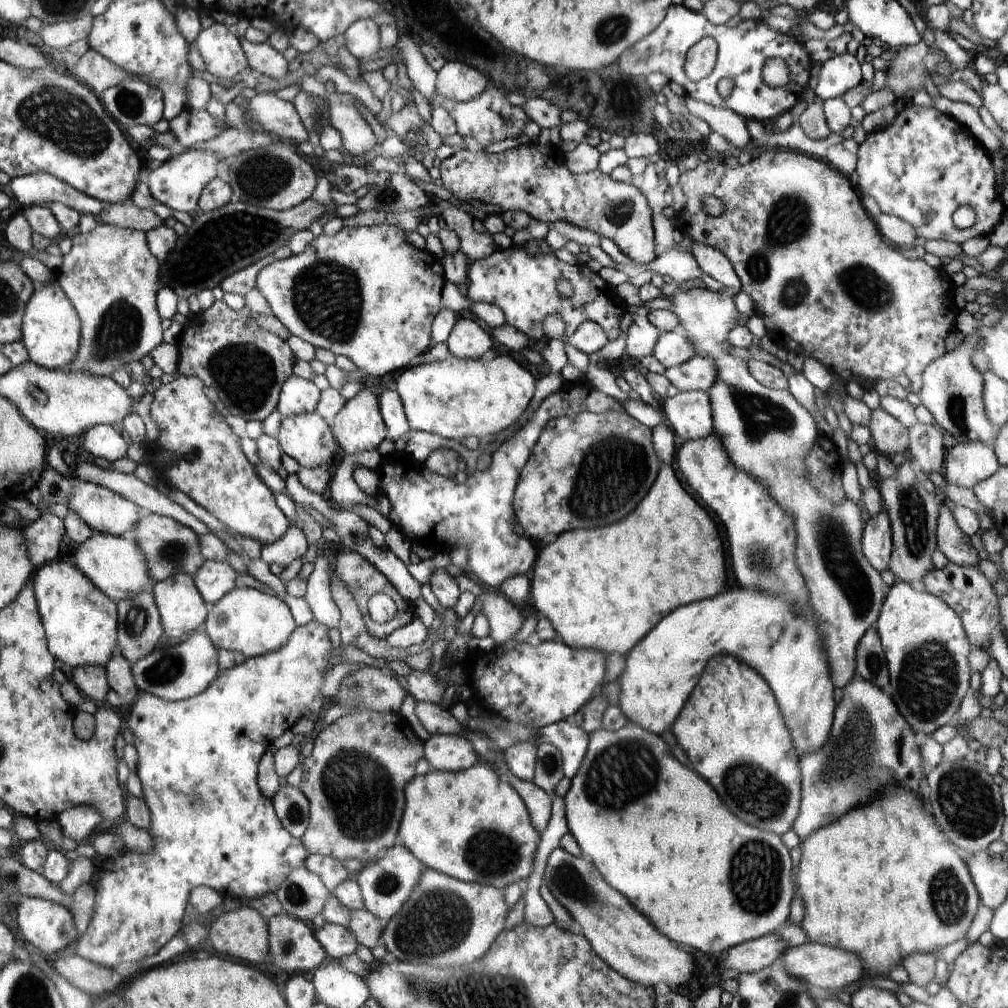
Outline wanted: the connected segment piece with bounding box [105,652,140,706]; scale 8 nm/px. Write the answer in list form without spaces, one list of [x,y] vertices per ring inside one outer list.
[[[118,652],[108,660],[105,666],[109,688],[114,690],[124,706],[133,706],[140,692],[137,690],[130,662]]]

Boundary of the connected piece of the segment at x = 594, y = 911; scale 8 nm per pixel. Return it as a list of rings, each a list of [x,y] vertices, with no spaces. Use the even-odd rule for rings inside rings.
[[[561,847],[552,850],[548,856],[546,870],[544,870],[544,883],[552,896],[570,913],[572,919],[576,920],[583,928],[584,937],[588,940],[594,953],[613,970],[622,974],[626,979],[642,984],[646,988],[652,988],[655,991],[676,991],[678,987],[689,983],[694,970],[694,960],[688,952],[678,948],[678,944],[658,932],[658,928],[650,923],[650,920],[626,900],[624,894],[620,894],[616,888],[612,888],[598,868],[594,867],[591,861],[581,860],[572,856]]]

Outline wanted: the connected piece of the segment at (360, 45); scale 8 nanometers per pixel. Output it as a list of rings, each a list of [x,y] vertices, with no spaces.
[[[360,18],[354,20],[343,35],[346,49],[352,53],[358,61],[369,59],[373,61],[377,52],[381,49],[379,28],[374,20]]]

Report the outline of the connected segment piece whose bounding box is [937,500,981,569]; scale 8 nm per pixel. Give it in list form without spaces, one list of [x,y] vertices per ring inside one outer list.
[[[943,500],[938,508],[937,541],[938,550],[944,554],[949,562],[958,566],[974,566],[979,568],[980,558],[978,552],[970,544],[968,536],[958,528],[956,520],[947,501]]]

